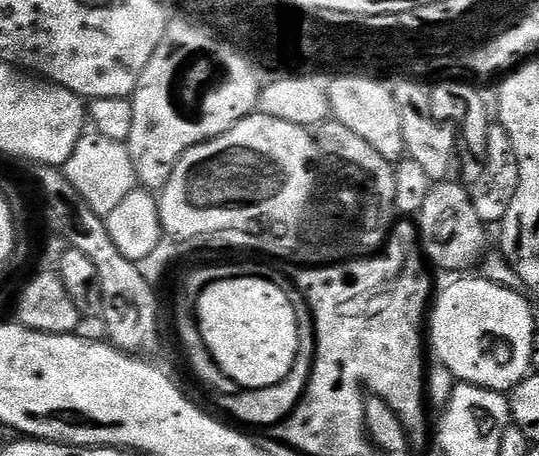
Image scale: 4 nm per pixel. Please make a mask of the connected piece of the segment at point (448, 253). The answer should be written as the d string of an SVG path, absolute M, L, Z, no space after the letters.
M441 181L430 186L427 201L423 201L423 209L419 212L420 219L419 238L423 255L432 266L434 263L445 271L465 273L472 263L477 265L482 262L487 251L485 249L487 224L481 220L479 213L475 213L475 205L471 205L469 192L460 182Z

